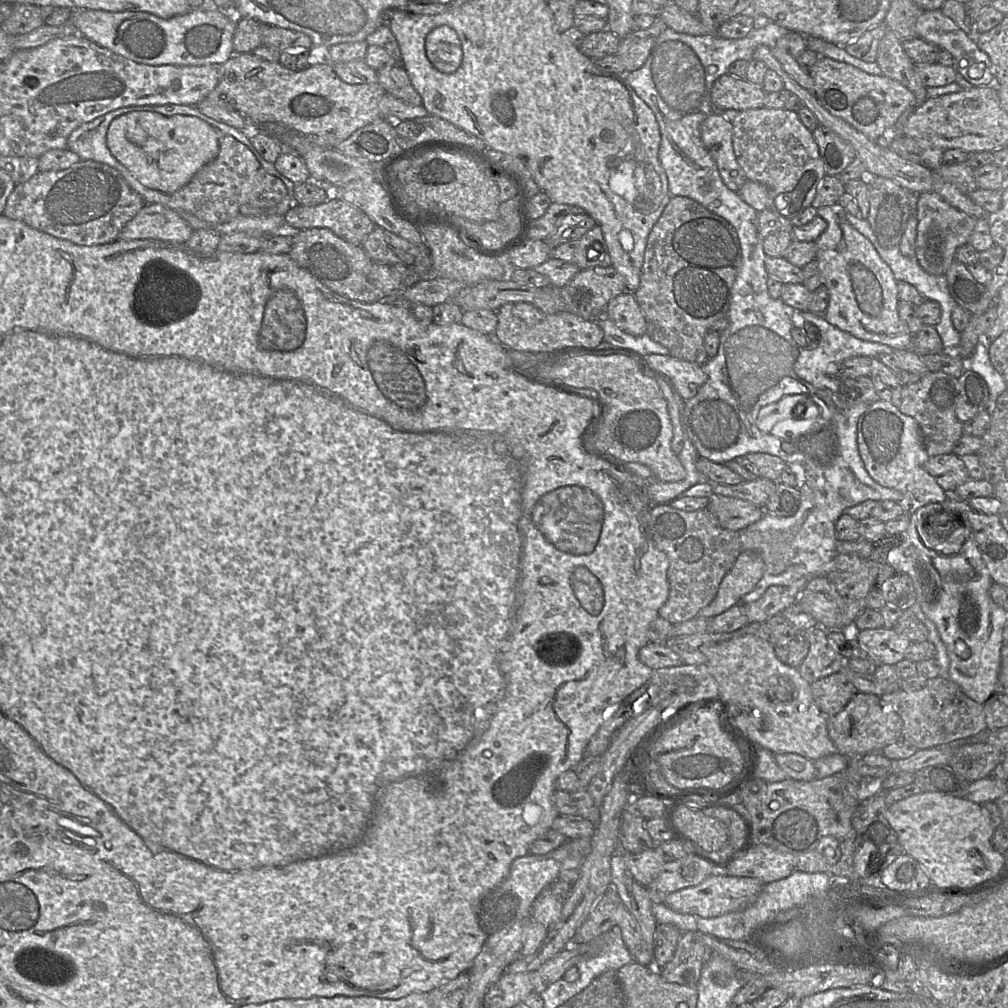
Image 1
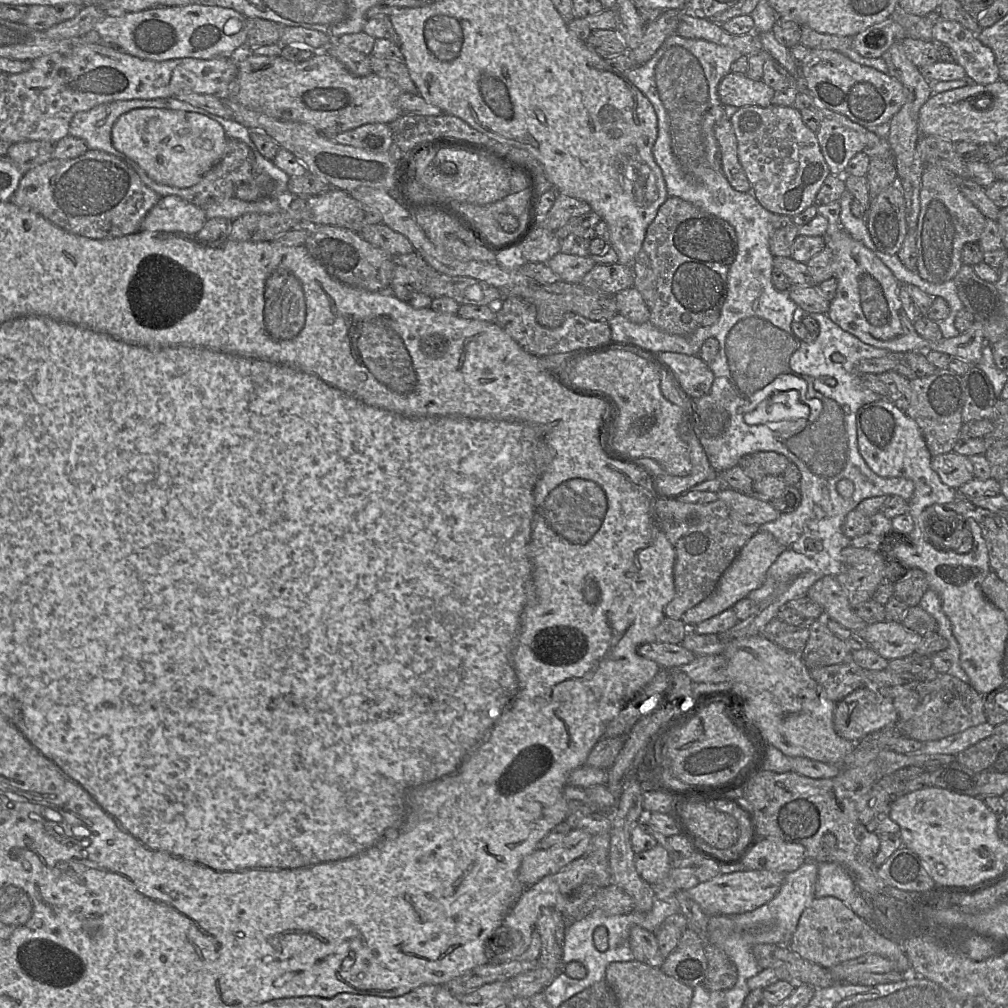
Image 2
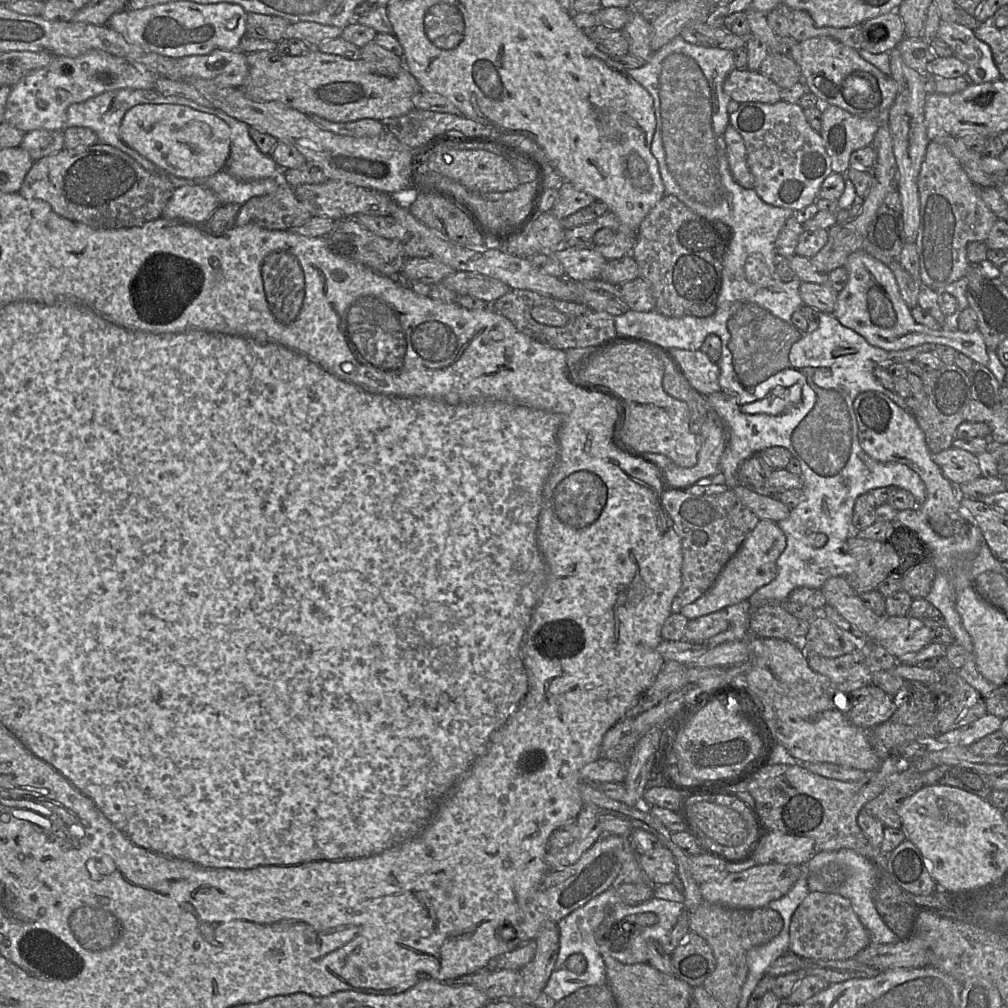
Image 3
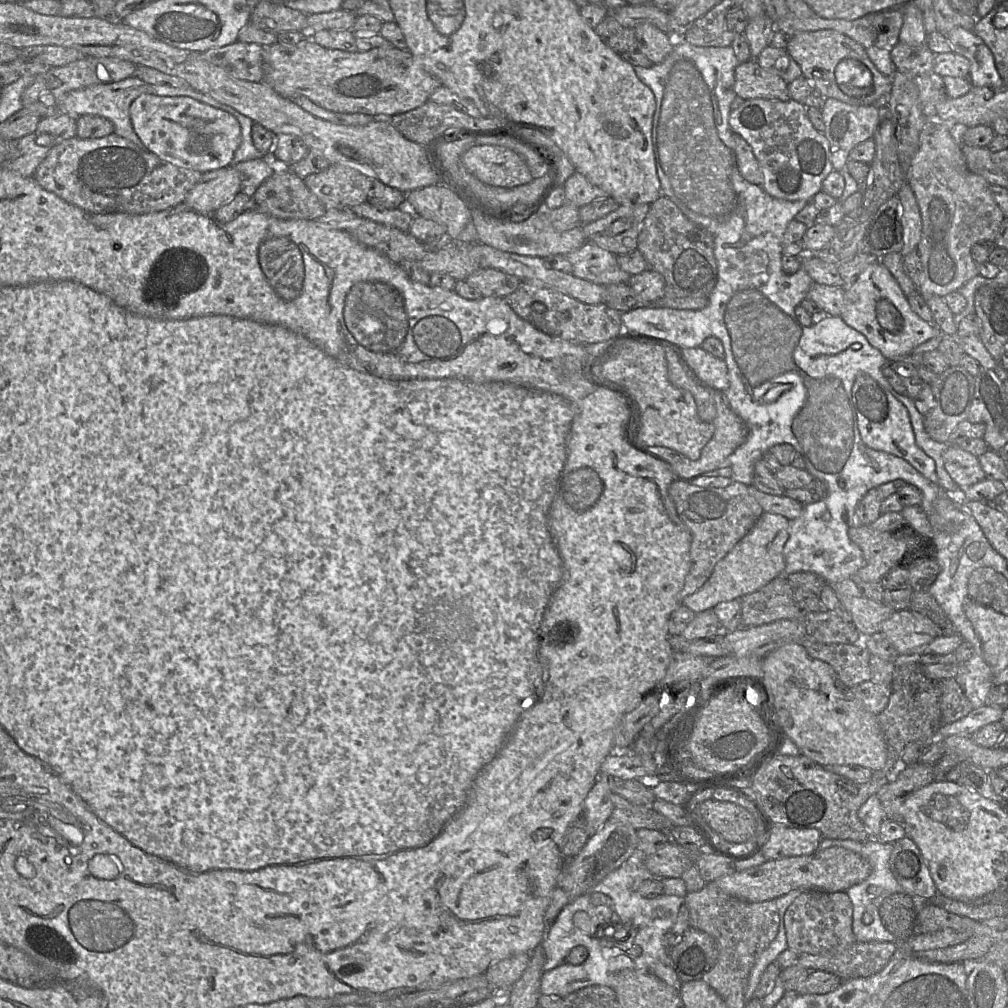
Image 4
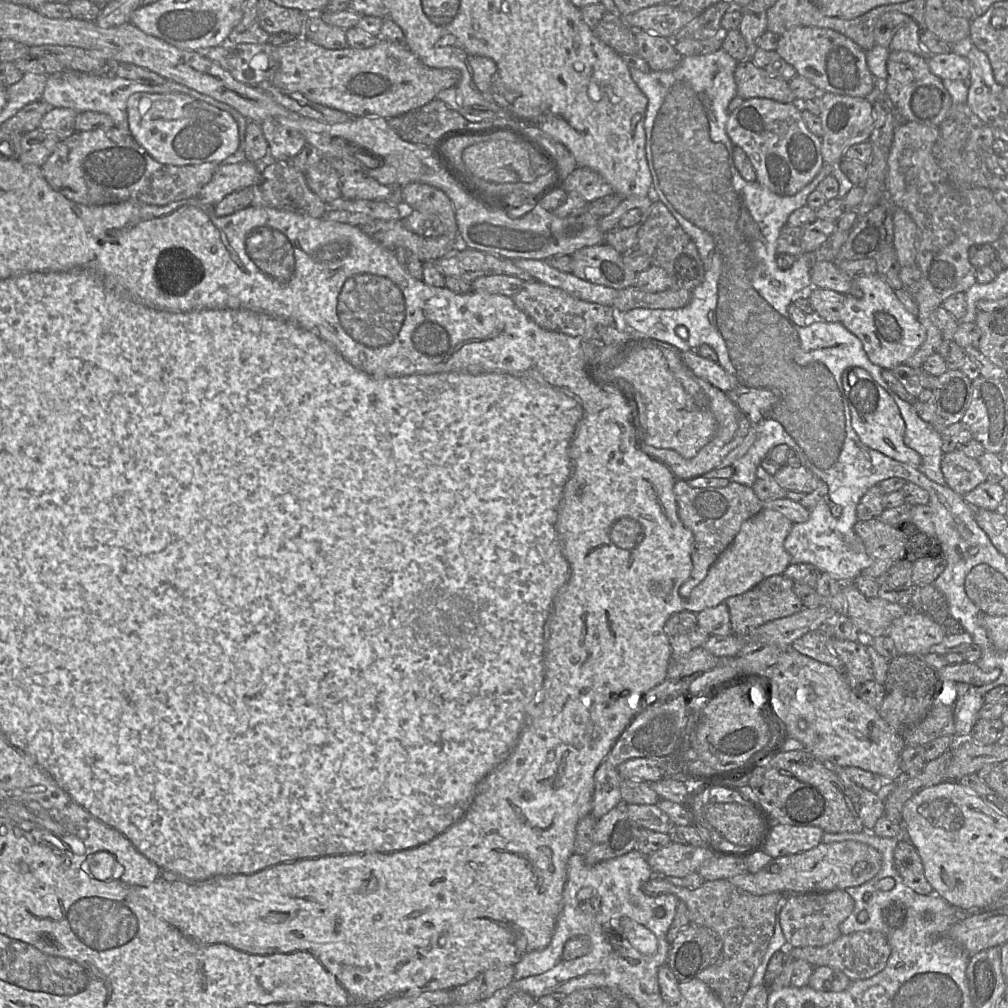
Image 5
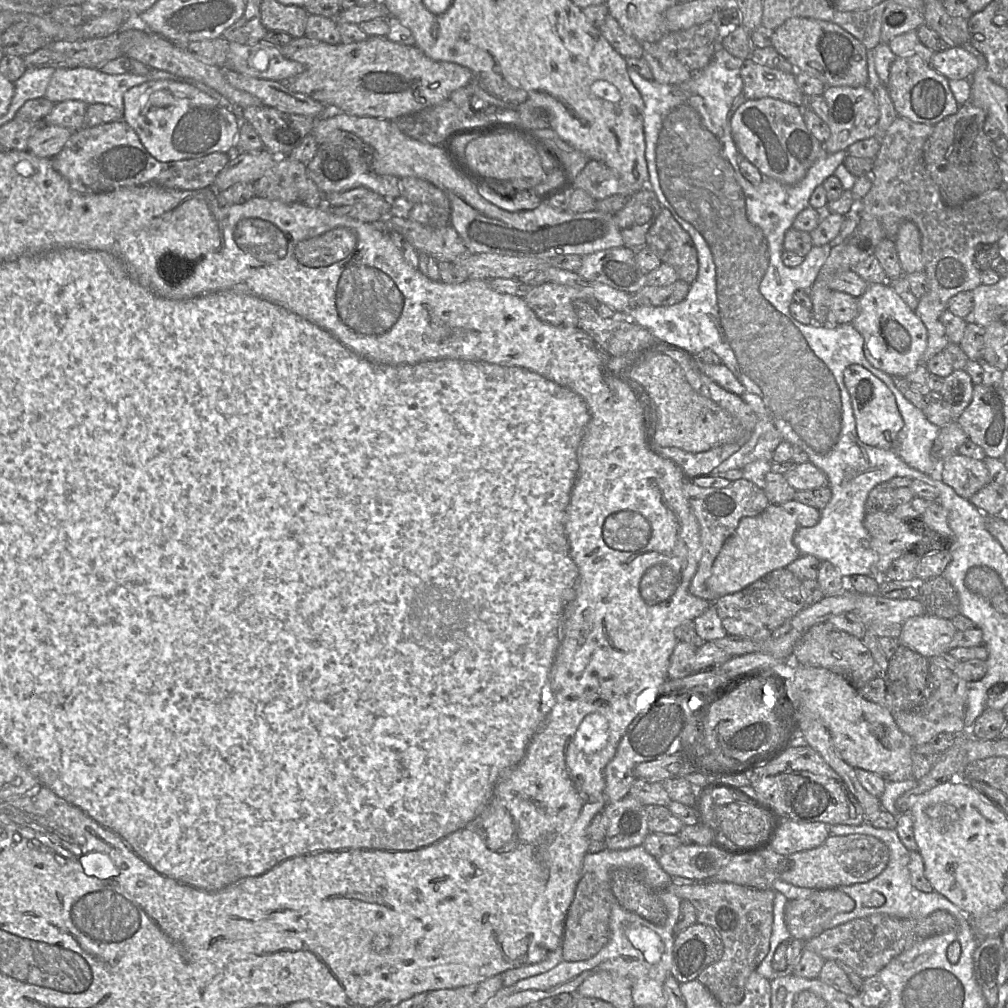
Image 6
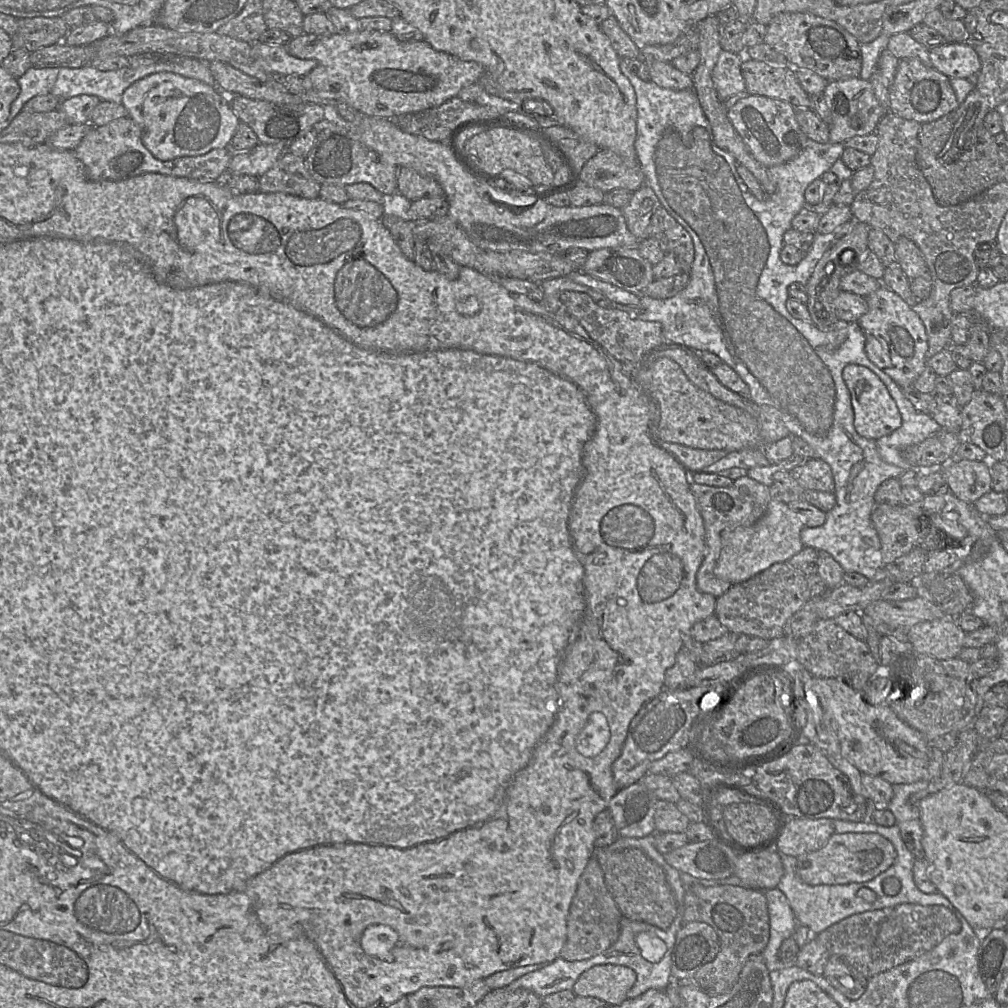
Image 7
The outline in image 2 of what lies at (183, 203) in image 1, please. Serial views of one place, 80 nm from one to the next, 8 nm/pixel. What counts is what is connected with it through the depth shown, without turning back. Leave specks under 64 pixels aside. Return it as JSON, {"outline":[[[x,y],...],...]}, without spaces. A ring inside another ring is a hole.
{"outline":[[[228,138],[227,146],[222,158],[201,178],[201,180],[189,188],[171,189],[157,183],[135,162],[129,162],[131,167],[140,176],[145,185],[154,190],[162,198],[169,195],[177,195],[180,198],[206,209],[212,202],[221,202],[233,197],[243,201],[256,201],[261,198],[274,196],[274,188],[278,185],[278,176],[273,172],[264,173],[257,165],[253,151],[244,142]]]}

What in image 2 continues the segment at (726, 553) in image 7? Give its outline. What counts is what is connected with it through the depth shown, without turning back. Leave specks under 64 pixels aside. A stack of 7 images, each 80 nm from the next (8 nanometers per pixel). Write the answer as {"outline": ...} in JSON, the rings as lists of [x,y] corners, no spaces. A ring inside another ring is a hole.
{"outline":[[[758,530],[742,547],[733,562],[723,572],[714,590],[699,604],[685,612],[682,620],[688,629],[720,614],[726,609],[732,608],[752,590],[759,588],[765,580],[768,569],[783,551],[784,546],[782,546],[771,533]]]}

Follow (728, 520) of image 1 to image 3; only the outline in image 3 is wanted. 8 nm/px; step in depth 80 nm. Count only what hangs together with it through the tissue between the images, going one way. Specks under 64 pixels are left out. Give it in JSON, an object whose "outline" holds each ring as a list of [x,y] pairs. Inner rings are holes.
{"outline":[[[737,485],[729,489],[732,489],[736,496],[751,509],[759,519],[770,519],[778,522],[786,518],[791,511],[777,496],[762,495],[742,485]]]}

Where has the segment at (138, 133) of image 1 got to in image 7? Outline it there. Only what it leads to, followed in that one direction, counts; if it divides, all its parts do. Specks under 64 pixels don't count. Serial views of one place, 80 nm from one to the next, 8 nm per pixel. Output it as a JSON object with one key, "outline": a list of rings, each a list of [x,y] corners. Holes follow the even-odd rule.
{"outline":[[[172,72],[146,76],[123,93],[127,116],[143,130],[145,147],[159,160],[200,156],[217,148],[227,148],[241,123],[229,97],[217,87]]]}

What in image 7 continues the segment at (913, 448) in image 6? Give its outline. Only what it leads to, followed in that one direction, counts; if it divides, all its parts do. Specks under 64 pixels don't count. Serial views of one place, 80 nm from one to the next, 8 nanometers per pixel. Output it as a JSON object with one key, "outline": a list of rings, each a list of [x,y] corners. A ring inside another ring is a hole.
{"outline":[[[877,368],[875,371],[894,399],[902,418],[898,429],[876,440],[878,452],[885,462],[904,470],[910,469],[912,466],[903,458],[902,451],[909,446],[923,442],[939,431],[941,426],[931,415],[917,411],[904,396],[901,387],[891,377]]]}

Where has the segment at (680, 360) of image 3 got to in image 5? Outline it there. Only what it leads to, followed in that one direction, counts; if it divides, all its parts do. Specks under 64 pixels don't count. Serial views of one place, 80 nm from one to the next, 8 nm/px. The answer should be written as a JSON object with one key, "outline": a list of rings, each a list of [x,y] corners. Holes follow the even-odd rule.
{"outline":[[[691,350],[683,353],[688,368],[699,378],[707,381],[719,390],[728,393],[732,390],[732,380],[717,362],[708,360]]]}

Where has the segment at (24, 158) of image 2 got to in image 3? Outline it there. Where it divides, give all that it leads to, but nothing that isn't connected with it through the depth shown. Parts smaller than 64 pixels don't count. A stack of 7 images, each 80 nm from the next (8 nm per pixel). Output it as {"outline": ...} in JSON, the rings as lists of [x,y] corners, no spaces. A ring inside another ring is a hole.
{"outline":[[[38,129],[26,133],[20,143],[34,162],[64,149],[64,130]]]}

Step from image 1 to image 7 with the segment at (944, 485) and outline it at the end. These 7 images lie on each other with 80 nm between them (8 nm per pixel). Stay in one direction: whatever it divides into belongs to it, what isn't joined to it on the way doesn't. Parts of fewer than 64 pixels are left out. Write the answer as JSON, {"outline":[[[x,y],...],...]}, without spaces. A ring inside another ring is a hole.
{"outline":[[[953,458],[942,467],[950,492],[958,499],[974,504],[992,490],[989,461]]]}

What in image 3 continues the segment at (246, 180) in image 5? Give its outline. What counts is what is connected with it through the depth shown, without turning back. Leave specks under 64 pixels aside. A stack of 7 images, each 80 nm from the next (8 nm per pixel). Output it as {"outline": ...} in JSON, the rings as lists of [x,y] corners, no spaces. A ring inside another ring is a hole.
{"outline":[[[197,181],[177,188],[161,217],[204,225],[220,206],[217,195]]]}

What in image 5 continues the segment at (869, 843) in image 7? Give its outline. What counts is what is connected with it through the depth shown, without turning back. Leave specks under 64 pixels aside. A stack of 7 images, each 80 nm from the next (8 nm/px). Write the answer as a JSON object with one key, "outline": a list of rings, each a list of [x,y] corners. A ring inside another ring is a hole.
{"outline":[[[844,840],[832,843],[820,843],[811,850],[773,859],[756,873],[746,872],[734,876],[728,881],[737,888],[754,894],[771,893],[813,893],[845,890],[860,886],[873,879],[881,869],[882,855],[870,845]]]}

